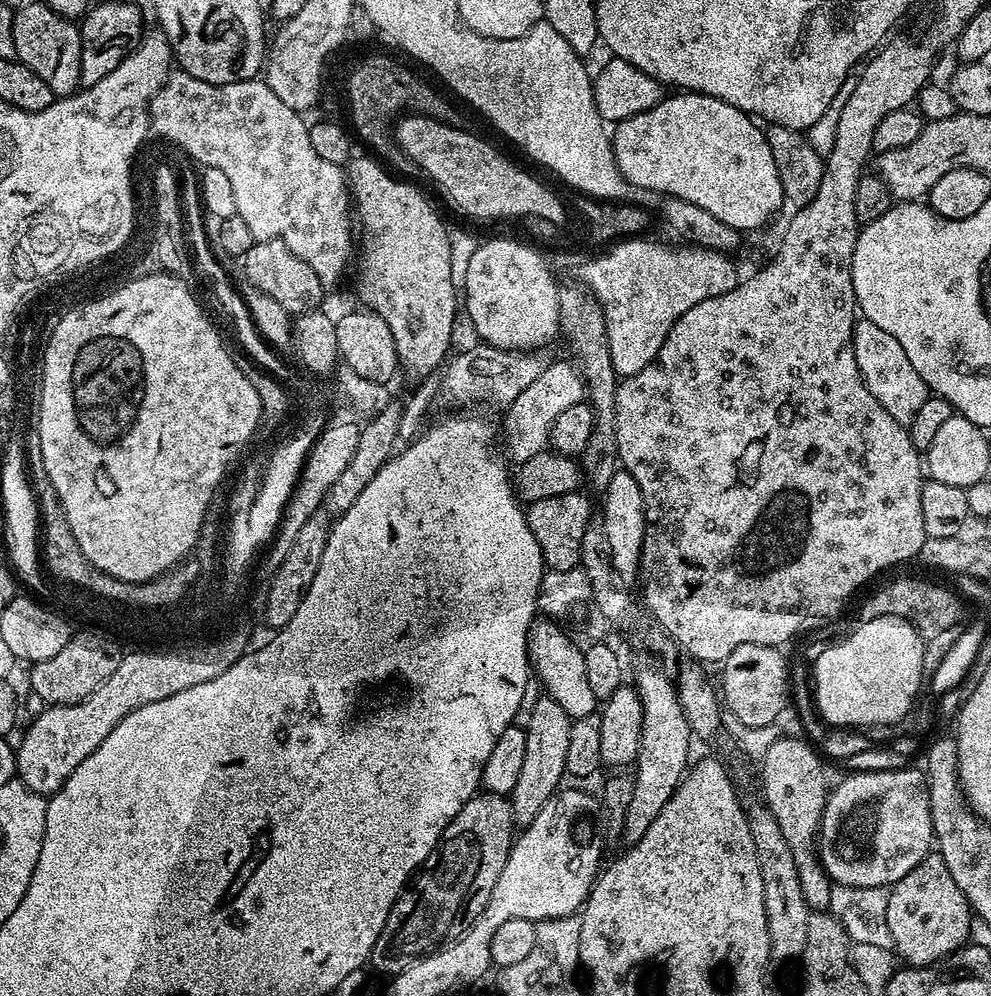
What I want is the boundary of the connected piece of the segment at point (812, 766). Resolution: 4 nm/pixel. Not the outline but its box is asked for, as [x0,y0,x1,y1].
[759,734,833,910]

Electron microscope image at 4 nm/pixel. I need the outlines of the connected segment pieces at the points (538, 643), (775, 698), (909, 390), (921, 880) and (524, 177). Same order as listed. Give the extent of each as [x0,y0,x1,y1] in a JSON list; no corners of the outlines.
[[528,618,598,720],[718,644,790,726],[852,319,930,425],[886,854,974,968],[394,114,563,226]]

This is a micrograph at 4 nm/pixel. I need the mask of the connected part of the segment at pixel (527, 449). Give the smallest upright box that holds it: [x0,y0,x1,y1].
[506,359,585,462]

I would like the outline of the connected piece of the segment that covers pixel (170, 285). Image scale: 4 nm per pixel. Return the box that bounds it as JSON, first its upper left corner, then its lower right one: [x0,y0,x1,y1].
[40,275,261,584]

